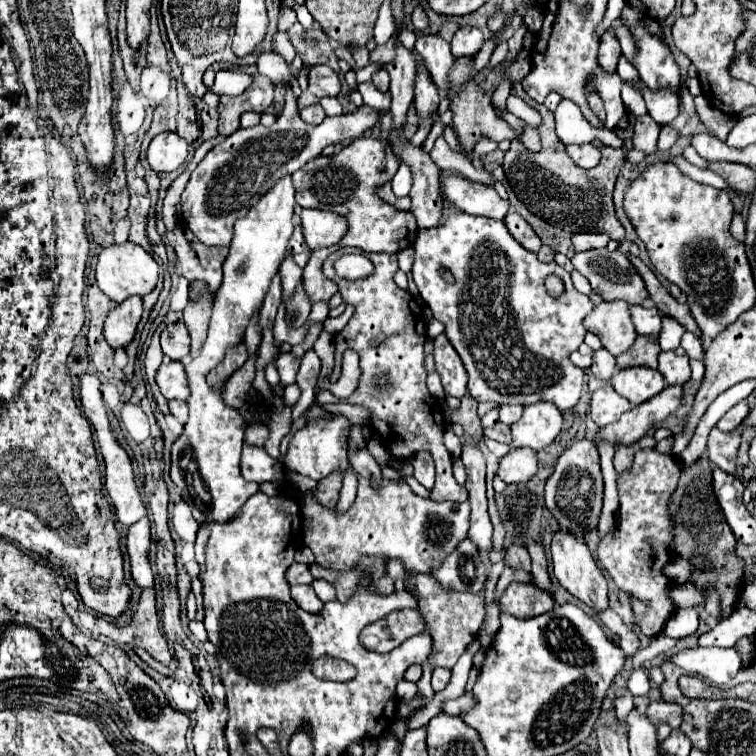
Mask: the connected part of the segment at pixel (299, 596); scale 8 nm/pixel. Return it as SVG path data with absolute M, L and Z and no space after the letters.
M293 585L293 587L291 587L291 597L295 599L295 603L297 603L301 609L305 609L305 611L309 611L309 613L319 613L319 609L323 607L323 603L321 603L321 599L317 597L313 585Z

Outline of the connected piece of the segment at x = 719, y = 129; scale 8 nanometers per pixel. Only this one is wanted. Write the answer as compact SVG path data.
M699 95L695 97L695 107L697 107L697 113L699 113L699 119L703 121L703 125L721 141L727 139L729 131L735 127L737 123L737 117L735 115L727 115L727 113L721 113L719 109L711 107L711 103Z

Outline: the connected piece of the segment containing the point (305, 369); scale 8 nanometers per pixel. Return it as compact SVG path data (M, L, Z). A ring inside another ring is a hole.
M309 349L309 351L303 355L301 367L299 367L299 373L297 373L297 385L299 385L299 389L301 389L301 397L299 397L299 401L293 405L293 411L291 411L293 421L299 419L301 413L313 405L315 385L317 385L317 379L319 379L319 371L321 371L321 361L319 361L319 357L315 355L315 351Z

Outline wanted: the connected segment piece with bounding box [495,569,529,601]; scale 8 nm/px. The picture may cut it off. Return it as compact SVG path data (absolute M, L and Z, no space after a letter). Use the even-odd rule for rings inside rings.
M505 569L497 581L497 587L495 587L495 599L497 601L503 595L503 589L507 589L507 585L513 581L529 581L529 573L523 573L517 569Z

